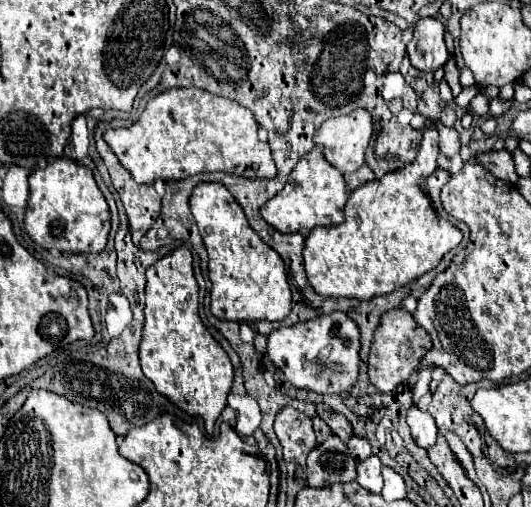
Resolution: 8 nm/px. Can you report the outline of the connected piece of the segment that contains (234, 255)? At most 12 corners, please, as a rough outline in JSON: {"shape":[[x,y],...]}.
{"shape":[[219,182],[189,204],[209,252],[211,312],[285,320],[283,260]]}

